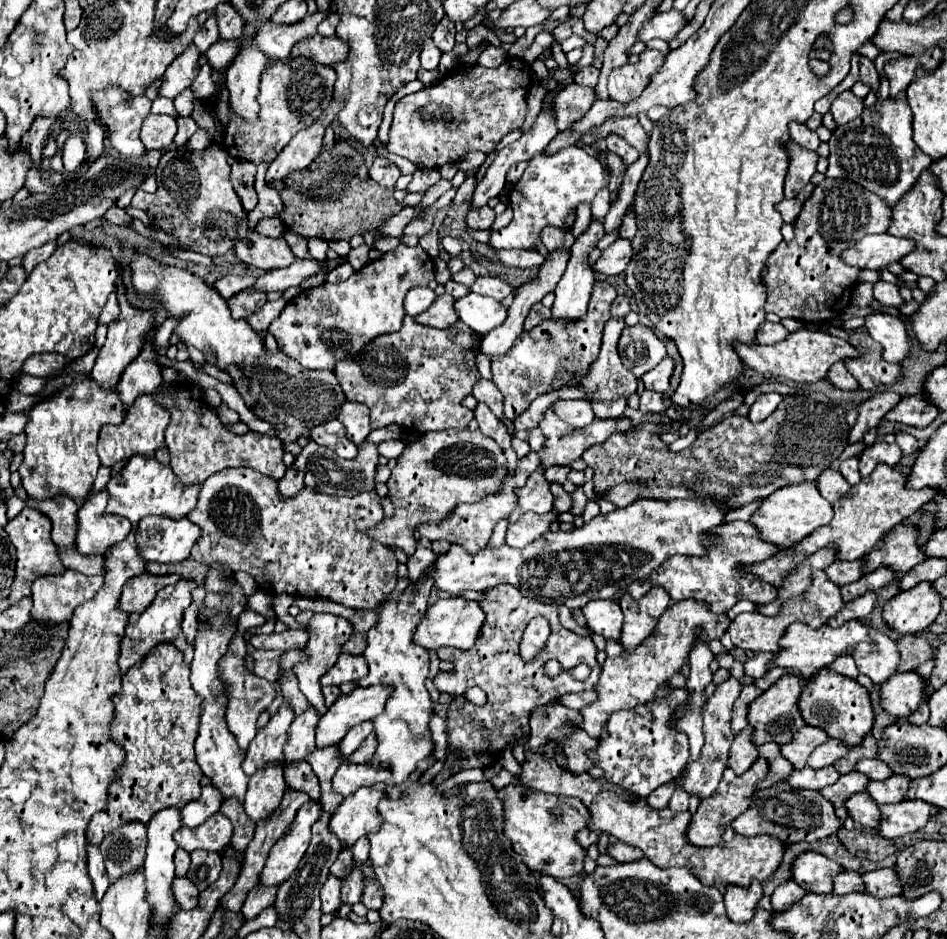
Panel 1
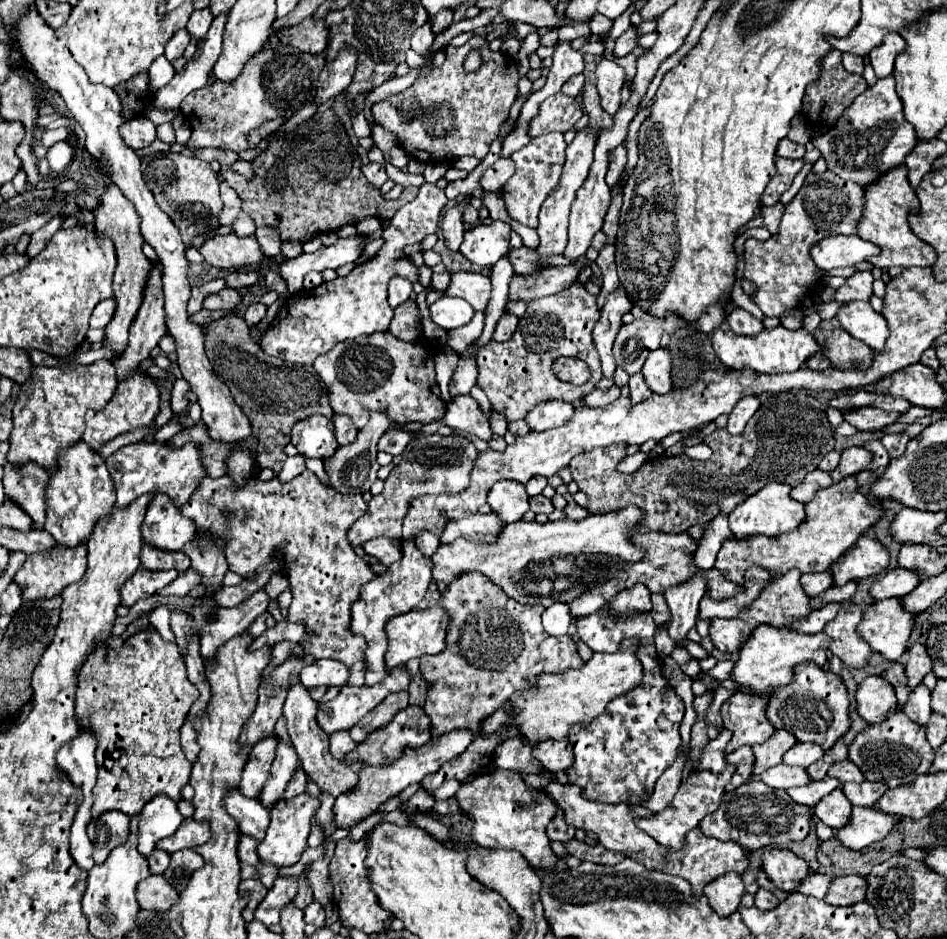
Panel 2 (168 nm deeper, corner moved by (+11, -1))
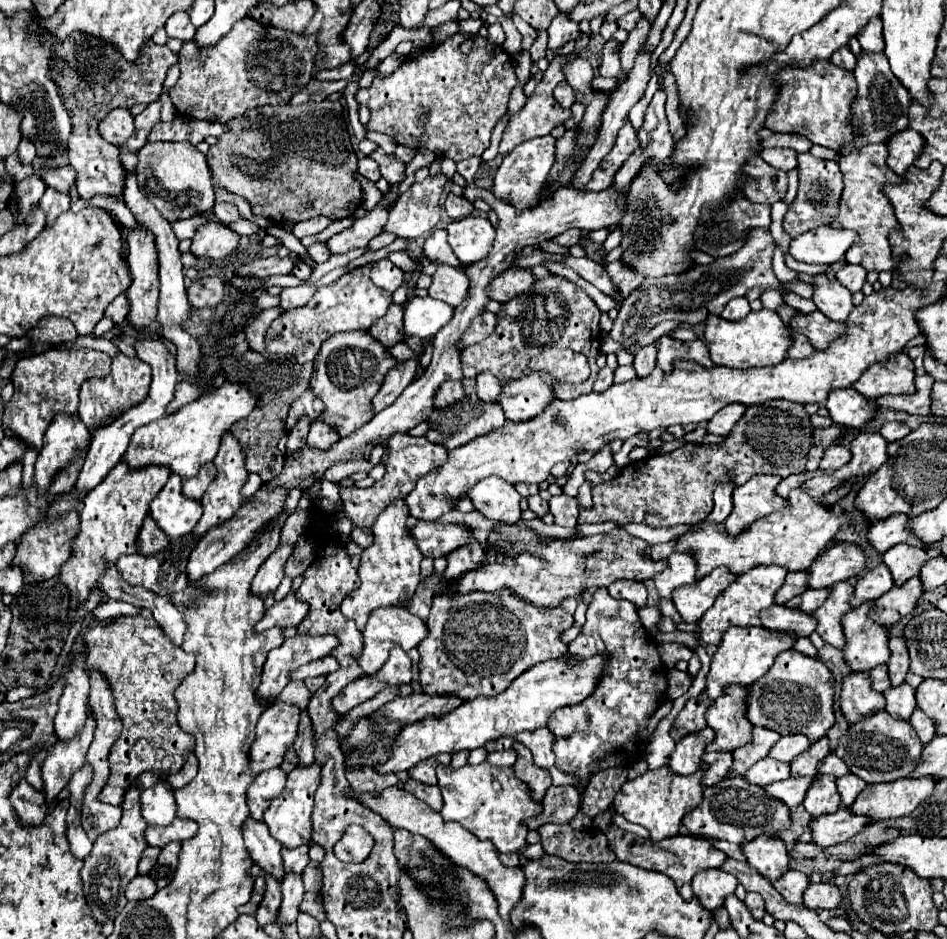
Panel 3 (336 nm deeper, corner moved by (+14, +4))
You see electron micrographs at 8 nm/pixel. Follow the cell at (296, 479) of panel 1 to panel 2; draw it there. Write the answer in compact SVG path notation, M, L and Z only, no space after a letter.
M295 455L295 457L289 457L281 469L281 473L277 475L277 479L281 483L287 483L291 481L293 477L297 477L301 471L305 471L305 457L303 455Z

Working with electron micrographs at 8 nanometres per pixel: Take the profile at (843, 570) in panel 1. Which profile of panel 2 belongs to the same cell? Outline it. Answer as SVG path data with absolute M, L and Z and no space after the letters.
M823 571L823 573L807 573L801 575L801 585L805 587L805 593L809 597L817 597L819 593L823 593L825 589L831 587L831 573Z

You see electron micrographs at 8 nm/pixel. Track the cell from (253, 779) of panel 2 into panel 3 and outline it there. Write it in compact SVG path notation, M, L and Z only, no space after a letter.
M278 702L278 706L268 706L256 726L256 738L250 748L250 772L260 774L270 766L278 766L284 752L292 746L298 734L300 710L298 706Z

